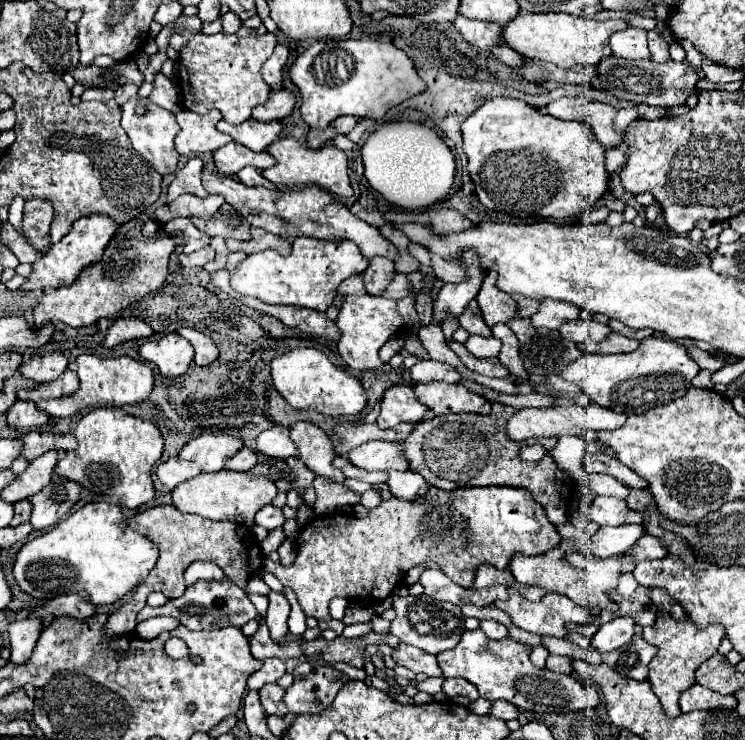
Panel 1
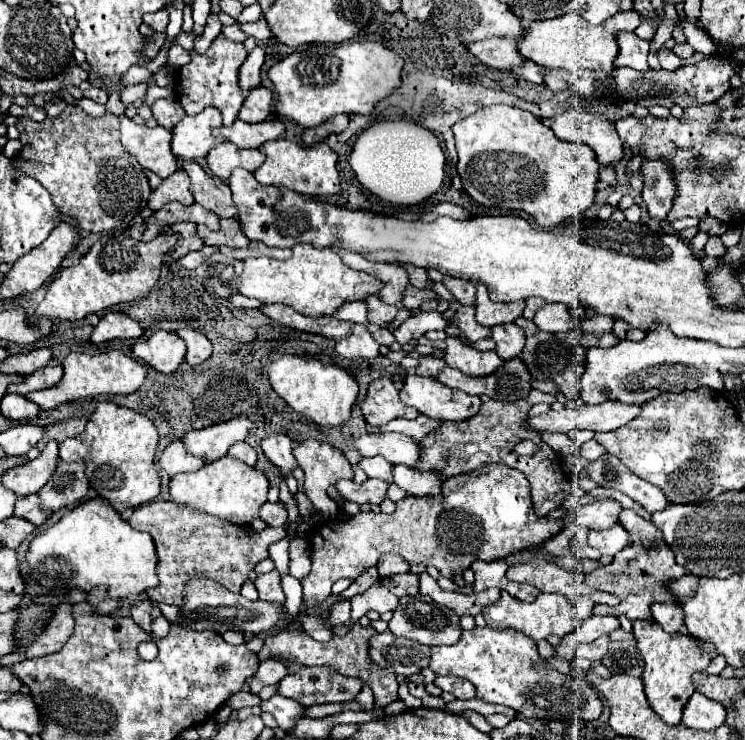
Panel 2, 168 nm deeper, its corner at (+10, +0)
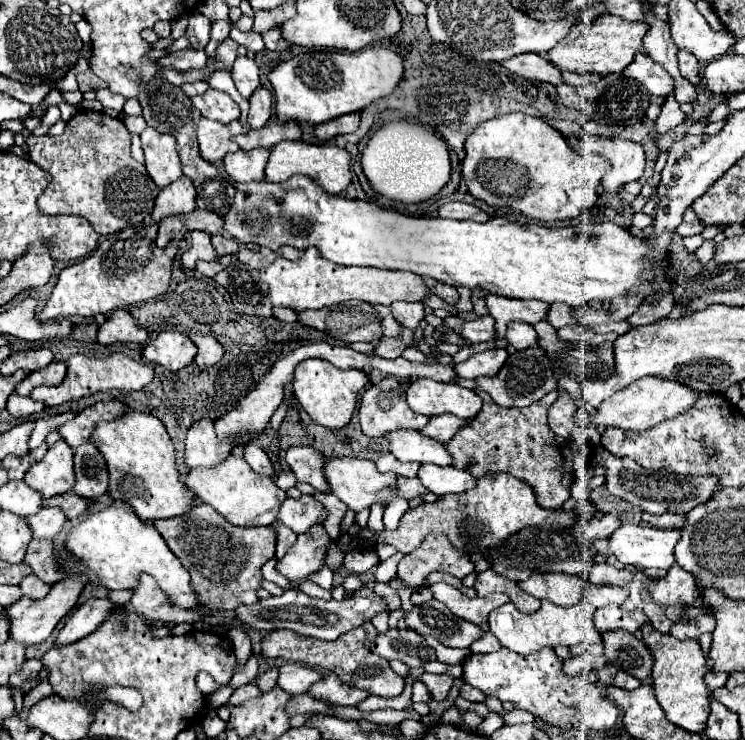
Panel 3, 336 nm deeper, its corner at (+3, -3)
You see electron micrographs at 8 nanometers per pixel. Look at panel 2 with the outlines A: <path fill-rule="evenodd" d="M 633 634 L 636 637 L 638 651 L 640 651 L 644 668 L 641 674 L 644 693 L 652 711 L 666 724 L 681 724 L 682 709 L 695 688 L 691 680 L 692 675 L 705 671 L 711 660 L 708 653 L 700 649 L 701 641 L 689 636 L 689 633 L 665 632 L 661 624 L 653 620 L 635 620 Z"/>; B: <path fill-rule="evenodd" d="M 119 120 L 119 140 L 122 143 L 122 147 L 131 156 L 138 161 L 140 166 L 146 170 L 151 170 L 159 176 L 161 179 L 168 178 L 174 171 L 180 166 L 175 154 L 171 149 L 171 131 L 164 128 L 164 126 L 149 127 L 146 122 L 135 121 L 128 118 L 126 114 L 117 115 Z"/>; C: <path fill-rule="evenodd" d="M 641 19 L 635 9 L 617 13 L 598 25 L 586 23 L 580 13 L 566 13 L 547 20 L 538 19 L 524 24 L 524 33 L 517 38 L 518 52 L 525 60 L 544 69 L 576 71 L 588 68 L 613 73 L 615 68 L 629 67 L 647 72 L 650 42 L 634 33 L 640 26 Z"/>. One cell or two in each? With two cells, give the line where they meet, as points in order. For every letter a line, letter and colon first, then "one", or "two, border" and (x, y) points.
A: one
B: one
C: two, border (633, 31), (619, 30), (614, 35), (617, 51), (612, 63), (615, 67)

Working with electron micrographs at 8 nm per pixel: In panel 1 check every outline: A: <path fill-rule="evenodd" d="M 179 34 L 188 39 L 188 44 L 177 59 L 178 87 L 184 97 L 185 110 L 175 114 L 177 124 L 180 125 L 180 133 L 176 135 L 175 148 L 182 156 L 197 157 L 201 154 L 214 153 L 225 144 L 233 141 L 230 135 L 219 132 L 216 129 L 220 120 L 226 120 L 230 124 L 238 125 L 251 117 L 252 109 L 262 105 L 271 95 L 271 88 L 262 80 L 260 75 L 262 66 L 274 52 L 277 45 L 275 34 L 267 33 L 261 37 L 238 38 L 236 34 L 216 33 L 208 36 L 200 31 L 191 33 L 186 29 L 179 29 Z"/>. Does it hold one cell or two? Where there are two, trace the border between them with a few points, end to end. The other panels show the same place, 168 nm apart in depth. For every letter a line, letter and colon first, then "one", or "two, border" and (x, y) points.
A: two, border (185, 109), (187, 108), (202, 114), (214, 108), (223, 118)

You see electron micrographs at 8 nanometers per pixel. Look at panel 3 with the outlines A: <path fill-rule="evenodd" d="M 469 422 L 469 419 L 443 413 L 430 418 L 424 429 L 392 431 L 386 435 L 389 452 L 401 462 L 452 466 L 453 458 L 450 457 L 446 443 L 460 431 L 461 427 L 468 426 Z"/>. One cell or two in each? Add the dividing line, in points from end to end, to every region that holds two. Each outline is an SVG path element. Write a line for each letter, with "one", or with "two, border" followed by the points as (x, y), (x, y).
A: two, border (420, 431), (433, 438), (445, 444)

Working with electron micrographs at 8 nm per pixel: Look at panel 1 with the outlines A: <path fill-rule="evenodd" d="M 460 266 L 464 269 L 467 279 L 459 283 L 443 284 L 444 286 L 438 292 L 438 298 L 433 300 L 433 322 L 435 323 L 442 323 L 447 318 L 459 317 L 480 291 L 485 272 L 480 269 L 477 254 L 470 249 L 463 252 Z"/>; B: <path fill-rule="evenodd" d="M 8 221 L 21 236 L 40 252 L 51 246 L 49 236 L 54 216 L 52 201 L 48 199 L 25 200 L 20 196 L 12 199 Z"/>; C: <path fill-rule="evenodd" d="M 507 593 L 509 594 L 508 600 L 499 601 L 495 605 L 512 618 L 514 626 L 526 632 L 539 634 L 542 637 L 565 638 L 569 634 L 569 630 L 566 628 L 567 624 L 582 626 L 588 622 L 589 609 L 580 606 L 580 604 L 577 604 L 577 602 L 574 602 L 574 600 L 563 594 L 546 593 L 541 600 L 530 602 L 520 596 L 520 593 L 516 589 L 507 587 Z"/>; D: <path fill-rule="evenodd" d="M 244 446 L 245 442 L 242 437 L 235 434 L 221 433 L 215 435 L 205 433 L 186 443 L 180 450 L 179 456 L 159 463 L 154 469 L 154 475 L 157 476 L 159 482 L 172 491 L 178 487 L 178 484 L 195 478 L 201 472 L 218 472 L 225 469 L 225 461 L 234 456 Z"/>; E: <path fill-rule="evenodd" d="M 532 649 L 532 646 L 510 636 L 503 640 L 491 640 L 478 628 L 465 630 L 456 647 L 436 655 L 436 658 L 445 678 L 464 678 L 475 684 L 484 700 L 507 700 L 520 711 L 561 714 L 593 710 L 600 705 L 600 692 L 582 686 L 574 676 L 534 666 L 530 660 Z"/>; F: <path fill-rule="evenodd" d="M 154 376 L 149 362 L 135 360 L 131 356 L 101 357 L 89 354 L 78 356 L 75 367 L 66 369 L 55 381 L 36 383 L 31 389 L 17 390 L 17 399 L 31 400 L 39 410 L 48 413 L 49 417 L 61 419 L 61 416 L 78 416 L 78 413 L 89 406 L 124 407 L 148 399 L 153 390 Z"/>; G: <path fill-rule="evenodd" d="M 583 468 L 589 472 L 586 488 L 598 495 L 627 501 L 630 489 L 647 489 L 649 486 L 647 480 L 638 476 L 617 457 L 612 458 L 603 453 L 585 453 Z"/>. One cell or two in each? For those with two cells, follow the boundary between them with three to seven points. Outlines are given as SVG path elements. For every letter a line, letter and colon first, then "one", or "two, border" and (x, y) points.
A: one
B: two, border (26, 201), (23, 205), (23, 215), (21, 218), (23, 235)
C: one
D: two, border (179, 456), (181, 459), (194, 462), (201, 471)
E: one
F: two, border (74, 368), (78, 384), (72, 393), (59, 397), (40, 399), (36, 403)
G: two, border (589, 474), (595, 472), (611, 475), (629, 489)

